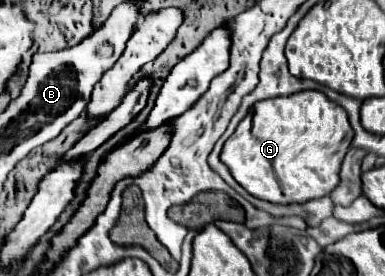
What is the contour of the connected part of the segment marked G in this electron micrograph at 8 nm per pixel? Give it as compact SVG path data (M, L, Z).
M321 91L259 101L225 141L221 161L251 195L271 203L305 203L329 195L339 185L343 157L353 131L343 107Z

